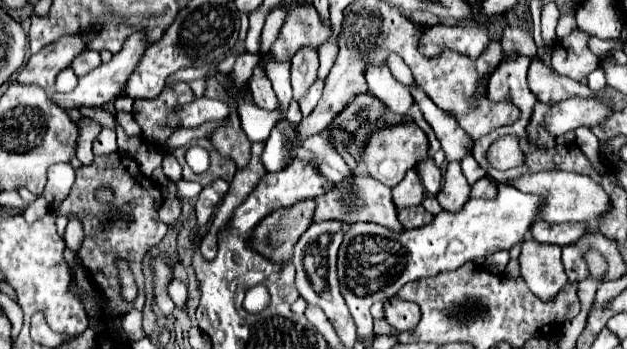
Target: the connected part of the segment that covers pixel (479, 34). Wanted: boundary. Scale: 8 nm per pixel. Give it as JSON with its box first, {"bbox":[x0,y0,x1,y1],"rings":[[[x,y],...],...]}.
{"bbox":[421,23,489,57],"rings":[[[479,23],[477,27],[433,25],[421,37],[421,53],[425,57],[437,57],[441,51],[453,49],[463,55],[477,57],[489,43],[487,27],[489,23]]]}

